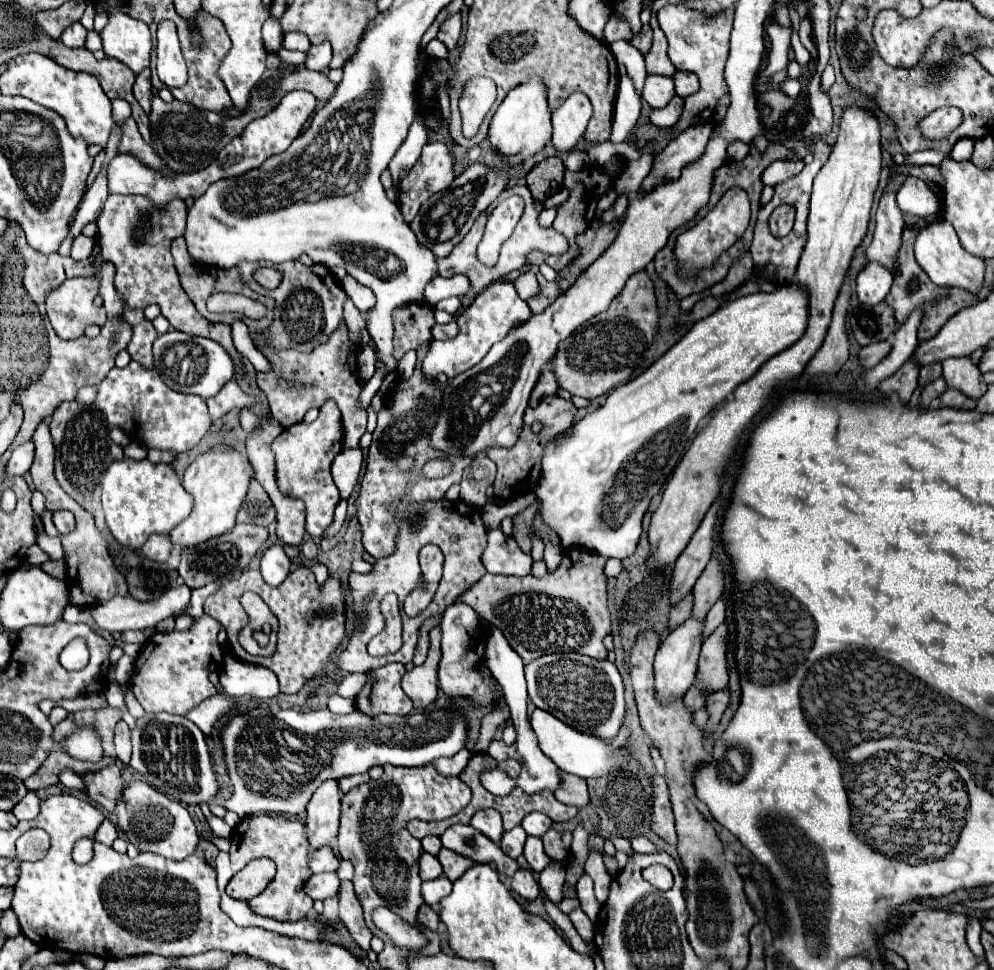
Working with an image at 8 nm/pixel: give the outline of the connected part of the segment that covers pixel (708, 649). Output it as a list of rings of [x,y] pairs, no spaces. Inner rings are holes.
[[[719,625],[713,635],[703,643],[697,663],[695,685],[707,695],[725,689],[729,671],[727,671],[727,627]]]

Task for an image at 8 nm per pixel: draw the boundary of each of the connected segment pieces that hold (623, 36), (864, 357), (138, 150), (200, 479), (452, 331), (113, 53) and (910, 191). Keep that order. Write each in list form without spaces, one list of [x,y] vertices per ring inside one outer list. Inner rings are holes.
[[[613,11],[605,25],[605,41],[607,43],[631,41],[633,37],[635,37],[635,33],[631,31],[631,27],[627,27],[627,21],[621,15],[615,15],[615,11]]]
[[[883,341],[883,343],[871,343],[867,347],[861,347],[859,351],[859,361],[865,369],[871,369],[875,367],[881,359],[885,359],[891,351],[891,343],[889,341]]]
[[[133,119],[125,121],[125,125],[123,125],[123,139],[121,139],[121,145],[119,145],[119,153],[133,153],[139,161],[147,163],[149,167],[169,173],[169,169],[161,163],[159,155],[143,141],[143,137],[137,129],[137,123]]]
[[[225,449],[225,451],[205,451],[197,455],[183,475],[183,487],[195,497],[195,507],[191,515],[169,533],[171,541],[181,547],[199,545],[211,537],[229,531],[235,525],[235,515],[247,495],[249,481],[251,481],[251,463],[239,451]]]
[[[449,321],[447,325],[435,325],[433,327],[433,339],[453,339],[457,335],[457,323],[455,321]]]
[[[113,13],[103,29],[103,51],[107,57],[125,63],[135,75],[139,75],[149,67],[149,27],[125,13]]]
[[[909,177],[903,187],[897,191],[897,205],[903,213],[903,219],[909,215],[915,217],[927,217],[939,211],[939,199],[933,195],[933,191],[917,177]]]

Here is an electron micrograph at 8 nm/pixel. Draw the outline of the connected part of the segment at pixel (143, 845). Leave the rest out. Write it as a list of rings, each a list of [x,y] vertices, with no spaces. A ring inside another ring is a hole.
[[[131,781],[125,787],[123,799],[117,803],[115,813],[119,817],[117,819],[119,837],[125,837],[127,841],[135,843],[139,851],[151,851],[167,859],[181,861],[189,857],[199,843],[199,833],[189,811],[181,803],[171,801],[169,797],[155,791],[151,785],[143,781]]]

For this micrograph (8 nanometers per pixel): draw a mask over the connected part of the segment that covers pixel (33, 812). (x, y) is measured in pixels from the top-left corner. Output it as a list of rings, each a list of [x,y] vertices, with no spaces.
[[[27,793],[19,805],[15,805],[13,809],[13,815],[17,819],[35,819],[41,811],[41,799],[35,795],[35,793]]]

